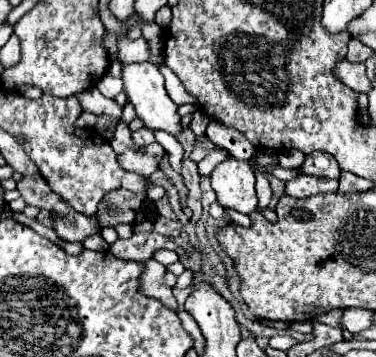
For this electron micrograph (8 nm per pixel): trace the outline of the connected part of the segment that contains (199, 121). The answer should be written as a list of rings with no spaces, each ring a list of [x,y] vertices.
[[[196,110],[193,113],[190,129],[194,132],[195,136],[204,136],[206,127],[210,122],[210,118],[206,116],[201,110]]]

